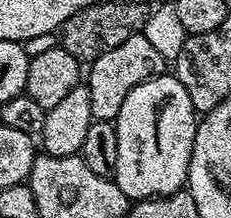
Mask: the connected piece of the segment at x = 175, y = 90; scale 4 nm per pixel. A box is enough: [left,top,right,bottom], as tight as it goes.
[113,74,197,201]

